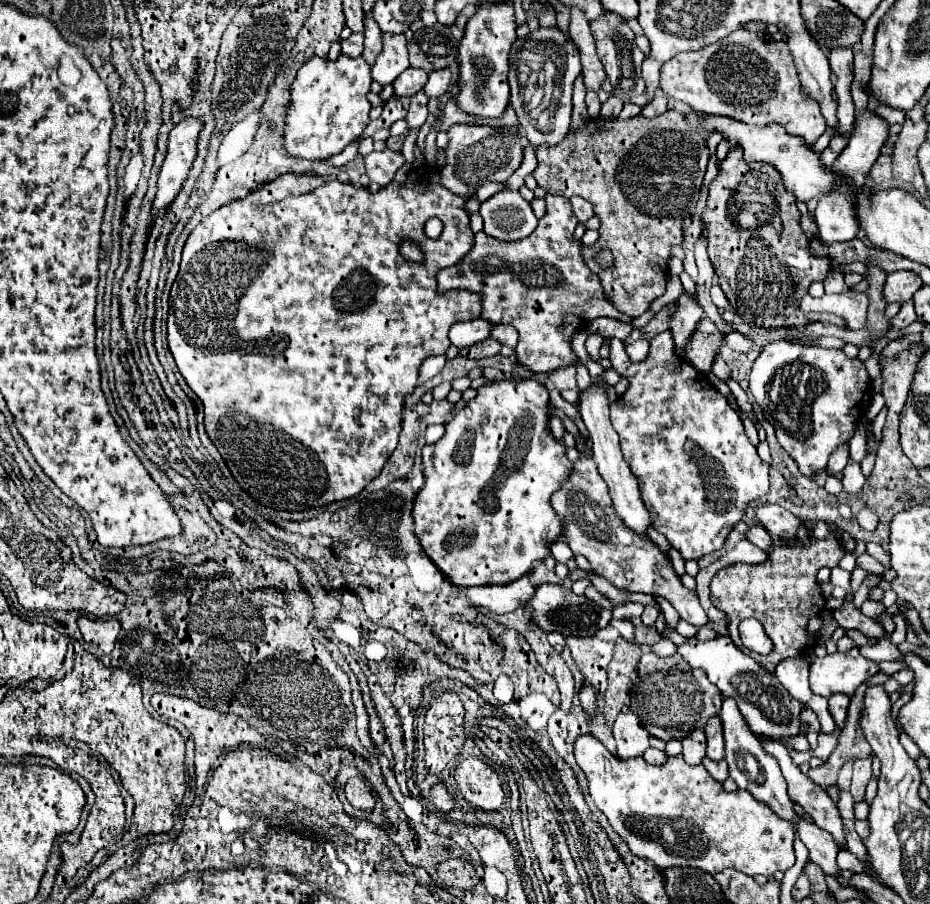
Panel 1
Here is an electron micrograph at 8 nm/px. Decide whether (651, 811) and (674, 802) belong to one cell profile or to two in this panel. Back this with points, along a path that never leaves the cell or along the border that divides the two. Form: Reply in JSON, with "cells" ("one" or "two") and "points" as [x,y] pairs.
{"cells":"one","points":[[662,808]]}

